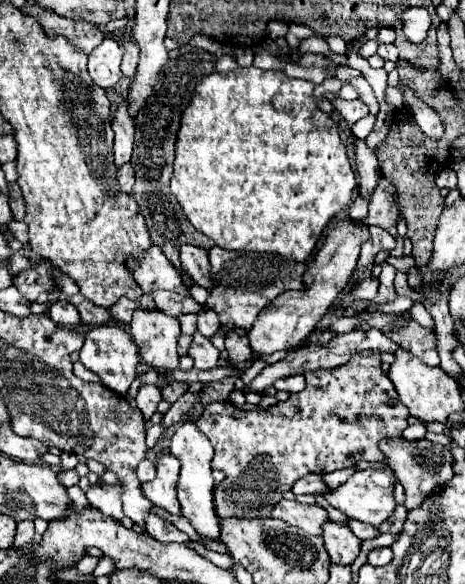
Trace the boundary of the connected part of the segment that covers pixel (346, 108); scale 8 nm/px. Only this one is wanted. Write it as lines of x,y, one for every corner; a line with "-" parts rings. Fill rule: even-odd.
343,101
343,103
339,105
339,113
341,113
341,117
343,117
349,125
353,125
355,121
367,117
369,109
367,109
367,105
361,103
361,101

